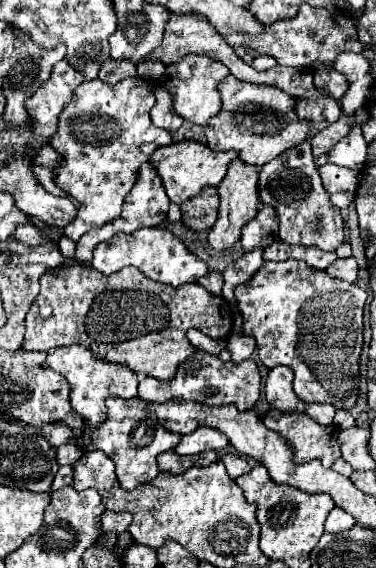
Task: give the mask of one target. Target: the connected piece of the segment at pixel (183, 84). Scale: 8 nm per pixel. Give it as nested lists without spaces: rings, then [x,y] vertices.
[[[190,55],[190,57],[184,57],[180,63],[166,67],[166,75],[160,77],[156,81],[156,85],[168,89],[174,95],[174,111],[182,119],[192,121],[196,125],[204,125],[210,117],[218,115],[222,109],[218,83],[222,79],[226,79],[228,75],[230,75],[230,71],[220,61],[214,61],[206,55]]]

